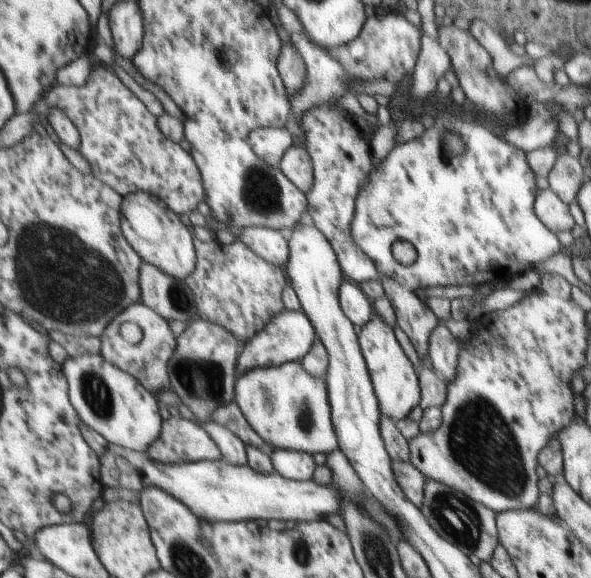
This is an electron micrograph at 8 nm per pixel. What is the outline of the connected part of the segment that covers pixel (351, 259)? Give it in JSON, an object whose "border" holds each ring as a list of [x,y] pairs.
{"border":[[[337,104],[310,110],[302,126],[306,133],[306,147],[315,165],[316,182],[307,194],[314,222],[330,238],[345,278],[358,284],[379,279],[378,266],[354,244],[351,230],[362,185],[372,172],[371,148],[368,146],[370,137],[362,138],[360,130],[352,128],[354,122],[348,111]]]}

